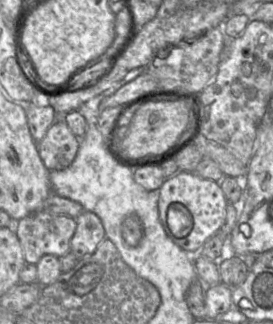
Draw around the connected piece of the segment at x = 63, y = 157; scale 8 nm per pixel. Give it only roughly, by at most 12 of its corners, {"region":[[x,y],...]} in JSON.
{"region":[[57,118],[38,143],[49,171],[73,163],[80,139]]}

